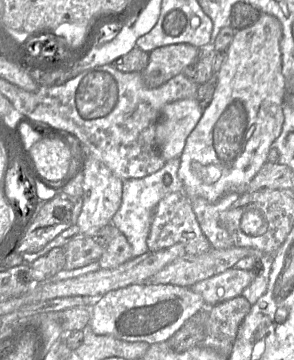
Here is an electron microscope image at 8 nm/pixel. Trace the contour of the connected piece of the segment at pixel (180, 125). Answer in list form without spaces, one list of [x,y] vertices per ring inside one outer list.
[[[195,98],[177,100],[163,107],[156,126],[156,144],[165,161],[180,158],[186,140],[201,119],[203,111]]]

